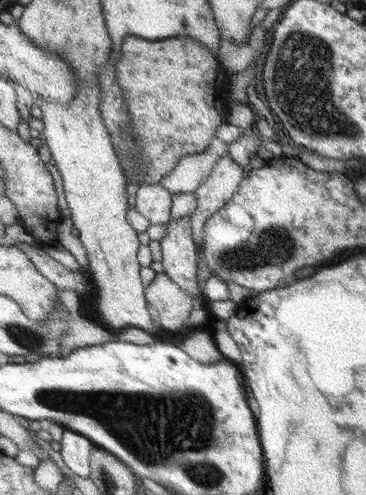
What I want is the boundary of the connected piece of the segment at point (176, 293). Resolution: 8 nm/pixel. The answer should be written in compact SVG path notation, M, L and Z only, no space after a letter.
M164 272L154 277L152 284L148 286L147 297L148 302L158 311L160 326L164 326L166 330L180 330L194 308L191 294L180 288Z

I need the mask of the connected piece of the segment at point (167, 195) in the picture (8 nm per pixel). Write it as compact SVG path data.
M140 184L136 194L138 212L152 225L164 225L171 220L173 194L162 184Z

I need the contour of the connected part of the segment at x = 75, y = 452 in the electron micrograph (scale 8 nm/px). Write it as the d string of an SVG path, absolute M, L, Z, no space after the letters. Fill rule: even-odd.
M66 429L62 440L60 461L65 468L78 476L90 478L92 476L92 454L94 441L80 432Z

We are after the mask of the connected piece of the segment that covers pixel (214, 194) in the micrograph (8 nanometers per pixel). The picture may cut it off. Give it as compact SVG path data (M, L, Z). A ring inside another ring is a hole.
M226 154L214 165L208 180L204 180L192 191L197 198L197 206L196 211L191 214L191 232L200 245L206 243L207 220L230 202L246 177L242 167Z

